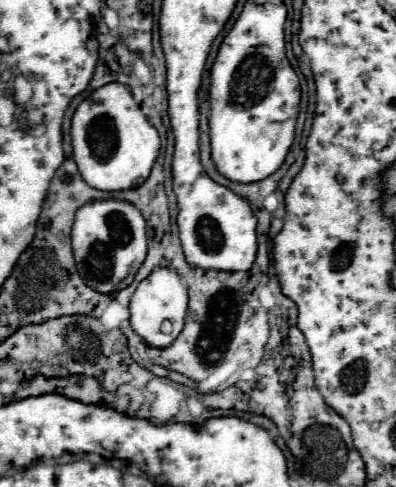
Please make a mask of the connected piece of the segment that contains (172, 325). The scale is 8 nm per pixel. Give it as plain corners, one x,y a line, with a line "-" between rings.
157,267
151,271
147,279
139,283
139,287
131,297
131,305
129,305
131,327
149,345
167,347
177,339
177,335
183,329
187,303
189,303
189,295
183,277
173,267

